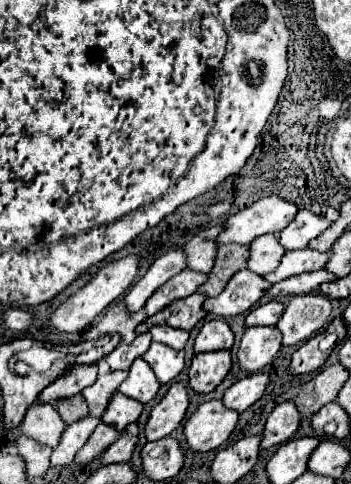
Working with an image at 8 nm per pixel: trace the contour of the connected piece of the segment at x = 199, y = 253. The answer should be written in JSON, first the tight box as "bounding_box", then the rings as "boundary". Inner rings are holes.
{"bounding_box":[183,226,223,274],"boundary":[[[223,226],[205,228],[183,246],[183,252],[187,254],[187,268],[189,270],[205,272],[205,274],[211,272],[215,252],[217,252],[215,238],[217,238],[217,232],[221,232],[221,230],[223,230]]]}

